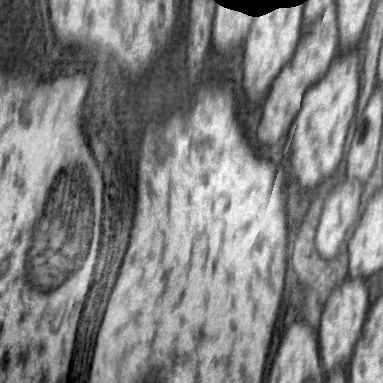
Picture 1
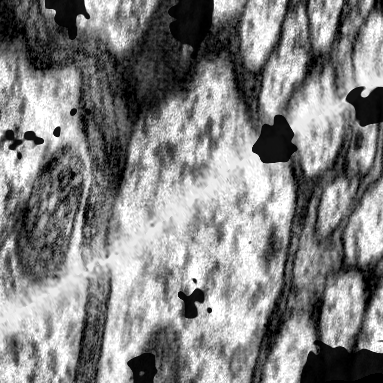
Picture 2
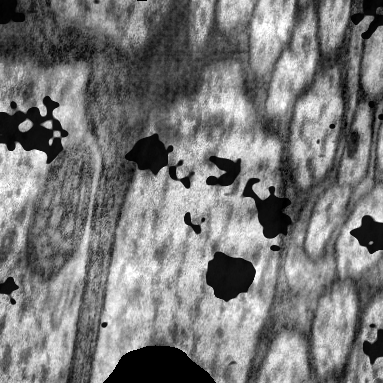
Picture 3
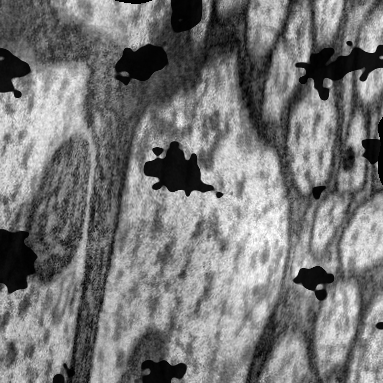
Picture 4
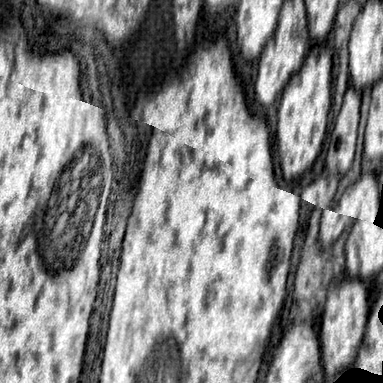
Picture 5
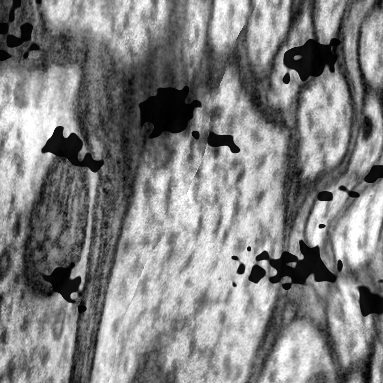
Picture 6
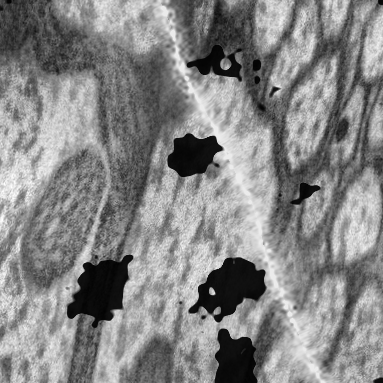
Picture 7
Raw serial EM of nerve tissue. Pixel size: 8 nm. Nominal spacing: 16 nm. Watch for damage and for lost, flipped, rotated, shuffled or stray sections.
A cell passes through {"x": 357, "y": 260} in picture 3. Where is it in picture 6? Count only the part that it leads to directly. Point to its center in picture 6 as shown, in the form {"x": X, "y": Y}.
{"x": 358, "y": 232}

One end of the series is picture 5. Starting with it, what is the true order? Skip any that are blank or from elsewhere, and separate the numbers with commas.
5, 2, 7, 4, 3, 1, 6

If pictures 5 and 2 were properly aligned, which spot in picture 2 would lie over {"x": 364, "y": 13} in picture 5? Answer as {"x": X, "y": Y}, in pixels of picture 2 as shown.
{"x": 367, "y": 25}

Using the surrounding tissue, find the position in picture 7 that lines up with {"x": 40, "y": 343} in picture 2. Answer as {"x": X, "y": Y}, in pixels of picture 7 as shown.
{"x": 31, "y": 361}

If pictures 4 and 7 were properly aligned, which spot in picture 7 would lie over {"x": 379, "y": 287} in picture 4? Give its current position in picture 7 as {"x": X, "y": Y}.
{"x": 367, "y": 281}

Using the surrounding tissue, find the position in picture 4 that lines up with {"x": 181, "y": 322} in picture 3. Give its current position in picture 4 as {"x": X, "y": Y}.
{"x": 179, "y": 319}

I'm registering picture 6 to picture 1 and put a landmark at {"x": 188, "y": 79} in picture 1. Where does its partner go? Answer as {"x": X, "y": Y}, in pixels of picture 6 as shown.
{"x": 185, "y": 78}

